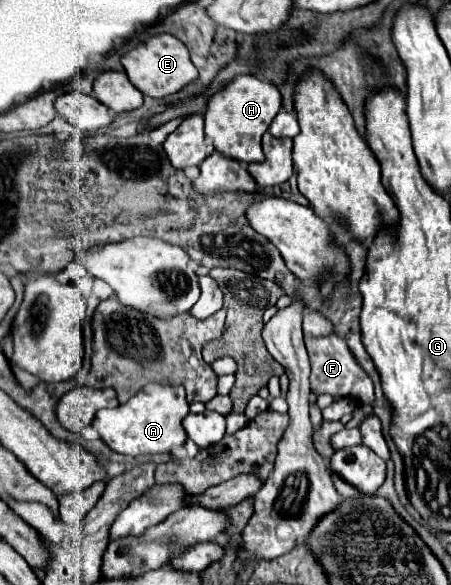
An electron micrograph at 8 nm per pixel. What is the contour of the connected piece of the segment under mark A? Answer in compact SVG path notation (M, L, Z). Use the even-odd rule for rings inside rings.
M147 384L125 404L95 414L91 426L99 432L101 440L119 454L127 454L127 456L159 454L159 452L171 452L175 446L185 444L187 434L181 426L181 420L187 414L189 414L189 404L185 400L183 386Z

